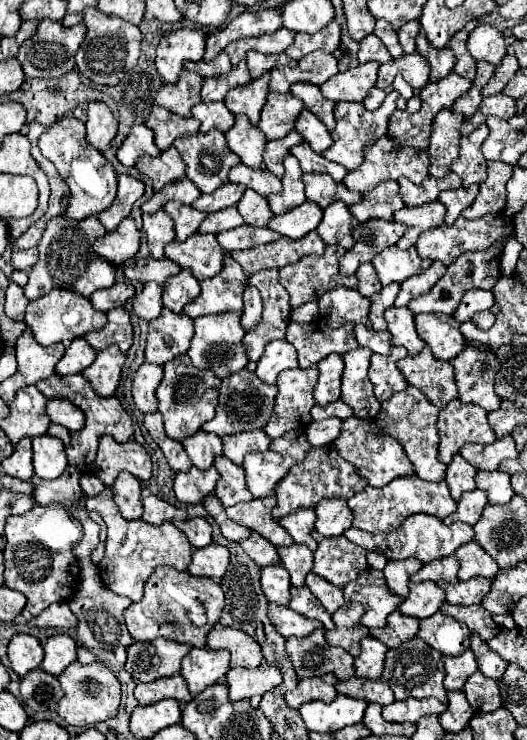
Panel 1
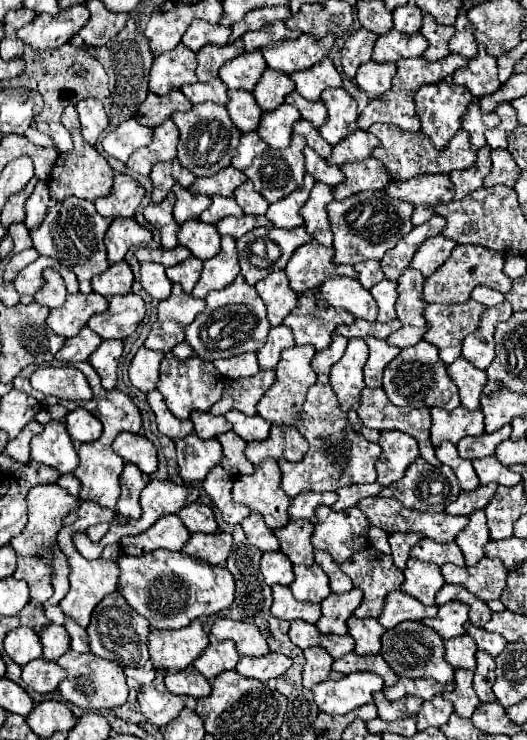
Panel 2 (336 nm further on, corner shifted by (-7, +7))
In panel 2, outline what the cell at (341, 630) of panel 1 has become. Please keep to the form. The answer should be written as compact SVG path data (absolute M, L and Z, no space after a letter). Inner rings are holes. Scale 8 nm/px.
M352 588L344 594L330 594L322 600L322 616L316 622L316 628L322 634L344 634L348 632L346 620L354 614L354 610L360 606L362 594L360 590Z

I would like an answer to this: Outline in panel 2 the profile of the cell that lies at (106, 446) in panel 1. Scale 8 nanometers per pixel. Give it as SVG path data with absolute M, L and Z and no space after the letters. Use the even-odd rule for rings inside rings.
M122 432L116 436L112 444L114 452L122 456L126 462L136 464L144 474L152 474L158 468L158 456L154 444L142 434Z

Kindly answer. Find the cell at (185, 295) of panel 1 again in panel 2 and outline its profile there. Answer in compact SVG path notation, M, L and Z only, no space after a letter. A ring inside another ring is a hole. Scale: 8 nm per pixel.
M196 256L186 258L186 260L184 260L184 262L180 262L178 266L166 268L166 276L168 276L172 282L182 284L184 292L188 292L188 294L192 292L194 284L198 282L200 272L202 272L202 260L200 260L200 258L196 258Z

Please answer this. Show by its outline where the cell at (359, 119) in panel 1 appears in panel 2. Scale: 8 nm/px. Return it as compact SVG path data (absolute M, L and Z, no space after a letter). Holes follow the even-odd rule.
M344 88L324 90L324 94L320 98L328 108L328 120L324 122L324 126L320 126L320 134L328 144L336 146L340 142L340 138L358 130L356 102Z

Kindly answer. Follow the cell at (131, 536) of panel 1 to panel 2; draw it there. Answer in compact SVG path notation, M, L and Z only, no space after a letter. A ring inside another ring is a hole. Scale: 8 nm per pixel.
M166 514L156 520L154 526L150 526L146 532L138 536L124 536L120 540L124 554L130 556L142 556L152 550L182 550L182 546L188 542L190 532L182 526L180 518L176 514Z

